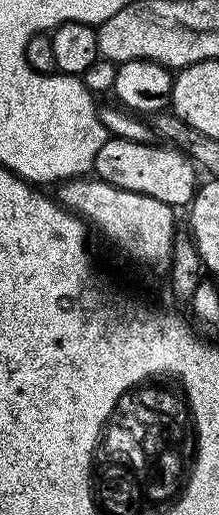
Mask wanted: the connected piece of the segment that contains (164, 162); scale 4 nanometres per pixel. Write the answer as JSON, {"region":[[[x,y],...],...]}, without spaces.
{"region":[[[109,138],[102,150],[98,150],[92,172],[95,179],[104,180],[110,186],[118,186],[134,194],[146,194],[150,198],[158,198],[158,202],[166,202],[173,206],[191,204],[198,187],[196,165],[184,153],[160,142],[143,144]]]}

